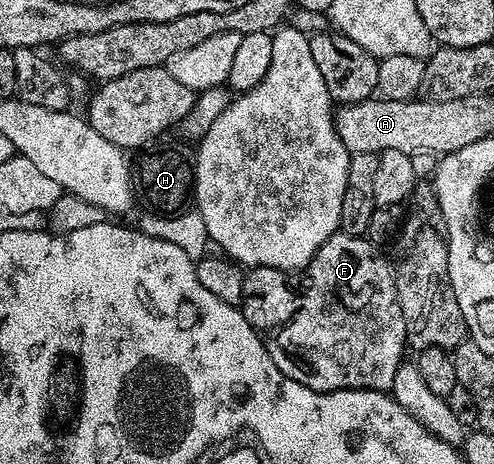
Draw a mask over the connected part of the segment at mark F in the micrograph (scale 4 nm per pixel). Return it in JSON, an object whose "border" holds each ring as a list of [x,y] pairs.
{"border":[[[338,232],[329,237],[321,245],[319,252],[315,252],[315,256],[311,261],[296,272],[286,272],[279,268],[267,268],[266,266],[254,266],[246,273],[245,283],[243,284],[243,298],[239,303],[239,309],[244,314],[246,323],[256,328],[257,333],[261,335],[261,339],[265,341],[267,352],[271,356],[271,360],[275,360],[275,364],[277,365],[278,374],[291,376],[291,380],[295,380],[312,390],[317,390],[320,394],[326,394],[332,390],[392,391],[395,372],[399,372],[401,363],[406,357],[405,321],[403,320],[403,308],[399,304],[397,285],[393,279],[393,268],[390,259],[386,255],[384,258],[368,242],[369,240],[365,236]]]}

